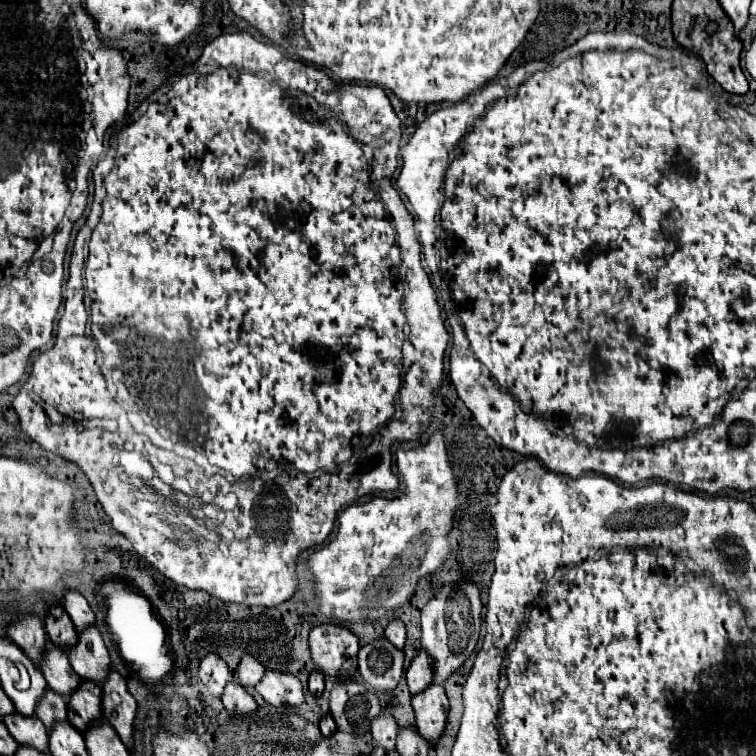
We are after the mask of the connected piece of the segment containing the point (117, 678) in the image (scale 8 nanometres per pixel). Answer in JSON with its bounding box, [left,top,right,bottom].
[103,669,137,751]

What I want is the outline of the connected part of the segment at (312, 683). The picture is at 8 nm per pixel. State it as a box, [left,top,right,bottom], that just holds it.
[309,671,323,697]

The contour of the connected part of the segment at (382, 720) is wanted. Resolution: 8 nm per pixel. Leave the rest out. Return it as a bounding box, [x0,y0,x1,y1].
[371,713,399,751]

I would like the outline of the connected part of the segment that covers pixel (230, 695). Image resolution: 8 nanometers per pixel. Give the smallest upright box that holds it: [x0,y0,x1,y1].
[221,681,257,715]

